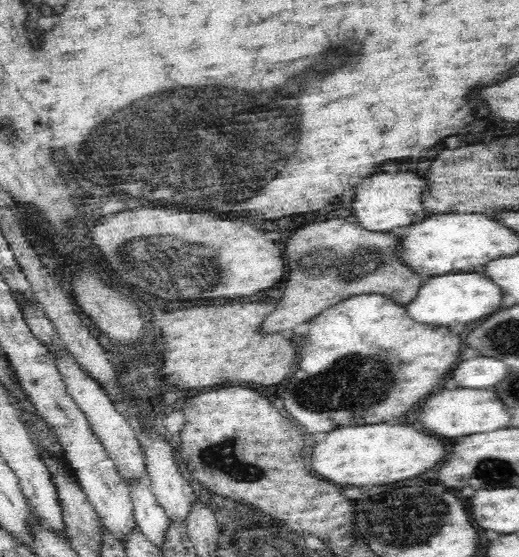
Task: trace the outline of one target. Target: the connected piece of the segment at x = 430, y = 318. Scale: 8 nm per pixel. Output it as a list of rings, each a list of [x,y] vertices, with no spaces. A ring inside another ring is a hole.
[[[457,272],[427,278],[419,284],[417,294],[402,307],[405,316],[426,326],[451,325],[451,323],[469,323],[498,311],[501,305],[501,293],[496,285],[489,282],[479,272]]]

